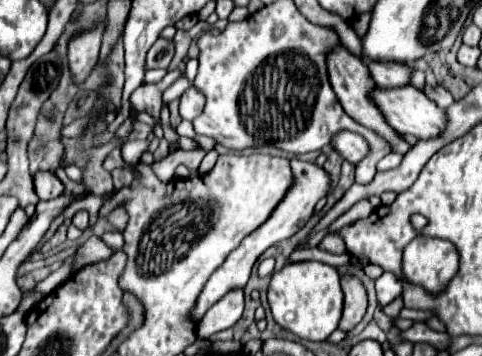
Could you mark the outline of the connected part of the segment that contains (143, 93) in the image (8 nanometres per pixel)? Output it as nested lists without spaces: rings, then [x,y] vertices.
[[[178,70],[168,72],[160,82],[156,84],[142,84],[142,88],[134,90],[130,96],[130,102],[134,106],[134,112],[148,112],[152,116],[160,116],[160,108],[162,108],[162,92],[180,78]]]

